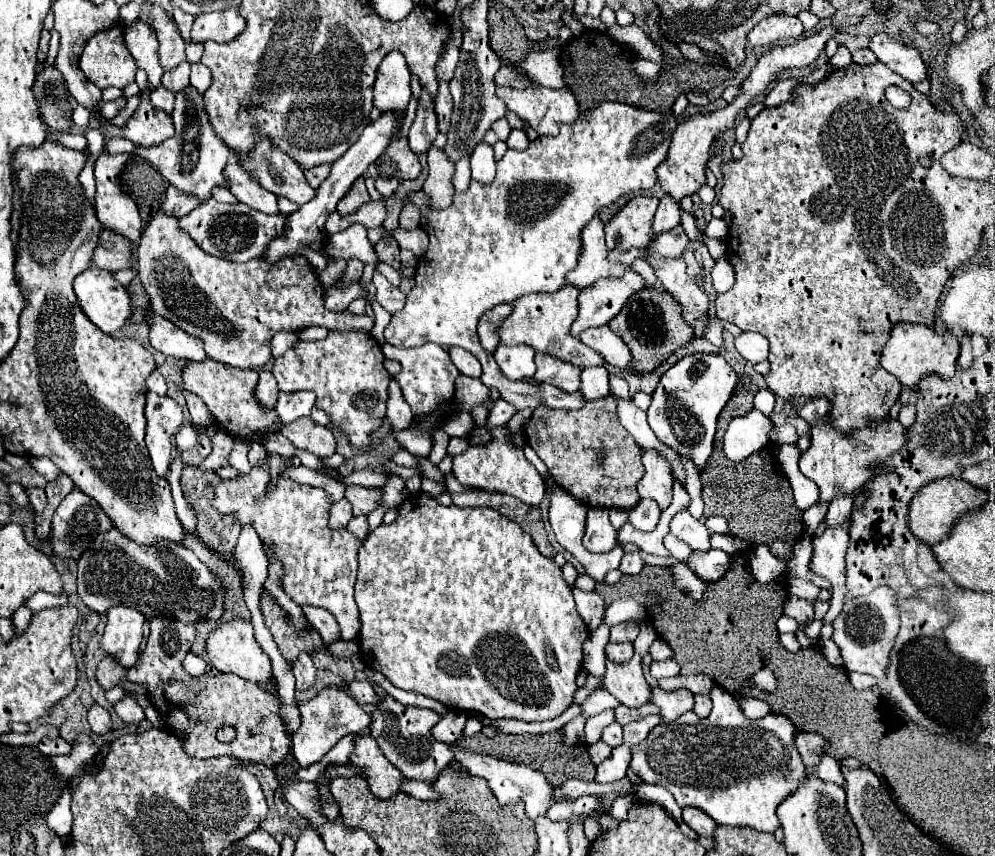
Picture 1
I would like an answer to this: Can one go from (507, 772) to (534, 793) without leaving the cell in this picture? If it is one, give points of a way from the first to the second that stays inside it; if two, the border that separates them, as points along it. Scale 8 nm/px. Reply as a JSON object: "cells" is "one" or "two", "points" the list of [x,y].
{"cells":"one","points":[[523,782]]}

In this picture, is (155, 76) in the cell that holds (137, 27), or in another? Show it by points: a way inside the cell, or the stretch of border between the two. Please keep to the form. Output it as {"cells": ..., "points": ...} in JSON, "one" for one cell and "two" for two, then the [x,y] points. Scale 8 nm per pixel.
{"cells":"one","points":[[147,50]]}

